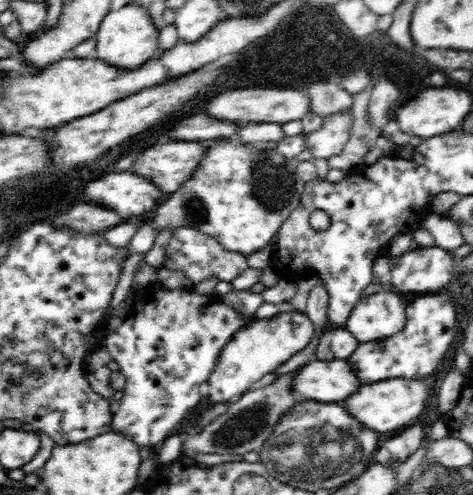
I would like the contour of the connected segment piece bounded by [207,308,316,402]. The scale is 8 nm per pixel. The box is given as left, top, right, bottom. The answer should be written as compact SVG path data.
M282 308L271 318L256 319L239 328L220 352L214 370L207 380L210 384L208 397L214 402L229 401L236 394L244 394L252 384L273 373L278 366L288 362L310 344L316 327L305 312Z

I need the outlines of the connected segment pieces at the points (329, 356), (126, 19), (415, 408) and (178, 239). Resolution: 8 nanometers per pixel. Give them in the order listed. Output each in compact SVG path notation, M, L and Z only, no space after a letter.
M345 328L328 331L315 350L316 360L345 360L356 350L357 340Z
M135 1L118 10L111 10L102 22L96 38L97 57L117 68L136 68L158 54L159 29L148 8Z
M384 380L368 386L359 386L356 392L347 396L342 406L352 418L368 430L374 432L388 432L388 430L401 431L410 427L412 422L424 414L428 406L428 388L424 382L410 382L410 380Z
M178 227L169 236L161 266L166 270L183 272L192 280L193 284L201 283L208 278L216 278L220 282L230 282L248 268L245 255L240 251L229 251L218 242L218 239L198 229Z

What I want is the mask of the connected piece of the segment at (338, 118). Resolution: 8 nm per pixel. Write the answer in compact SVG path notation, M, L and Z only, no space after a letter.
M350 109L324 115L320 127L308 134L307 149L314 158L325 158L338 155L351 138L354 117Z

